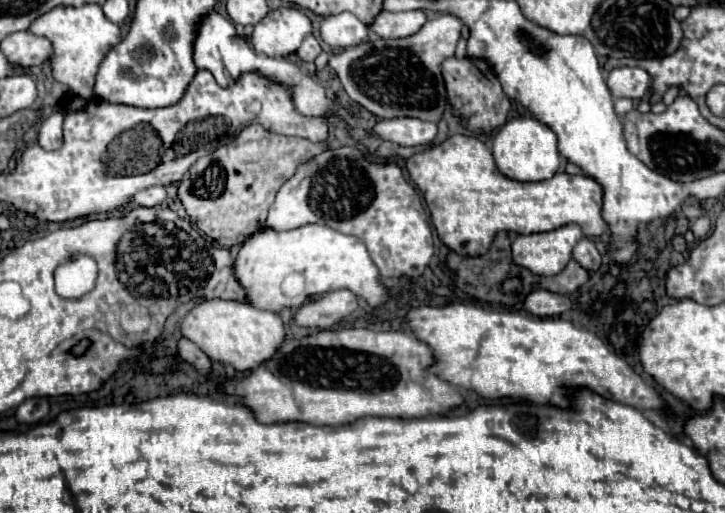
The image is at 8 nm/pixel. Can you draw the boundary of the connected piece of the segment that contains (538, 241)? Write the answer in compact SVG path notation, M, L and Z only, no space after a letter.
M574 223L548 233L518 235L511 245L512 262L536 275L556 275L572 259L572 249L580 239L582 229Z

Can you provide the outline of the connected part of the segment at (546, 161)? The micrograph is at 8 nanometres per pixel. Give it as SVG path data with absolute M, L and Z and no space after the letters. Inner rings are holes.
M516 117L516 119L510 119L506 125L502 125L492 141L492 153L498 169L506 177L516 181L550 179L560 167L558 139L554 131L534 117Z

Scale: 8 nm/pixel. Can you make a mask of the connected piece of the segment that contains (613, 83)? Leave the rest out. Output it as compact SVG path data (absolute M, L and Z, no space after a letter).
M616 67L606 75L606 85L608 85L612 97L616 97L616 99L618 97L640 99L650 89L650 77L644 69L640 69L640 79L636 79L632 67Z

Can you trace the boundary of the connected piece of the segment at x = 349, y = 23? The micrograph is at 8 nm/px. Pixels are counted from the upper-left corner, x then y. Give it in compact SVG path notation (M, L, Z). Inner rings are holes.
M344 11L344 13L322 19L320 37L324 43L328 43L334 49L336 47L346 49L346 47L354 47L354 45L366 41L368 27L362 25L362 21L358 21L358 17L354 13Z

